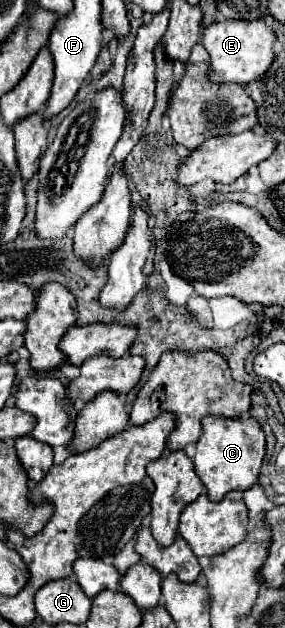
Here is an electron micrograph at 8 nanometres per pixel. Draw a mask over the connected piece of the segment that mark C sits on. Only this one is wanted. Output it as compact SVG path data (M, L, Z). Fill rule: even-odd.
M208 415L202 419L202 437L196 443L194 469L212 501L222 501L230 491L246 491L258 483L266 441L256 419L226 419Z

